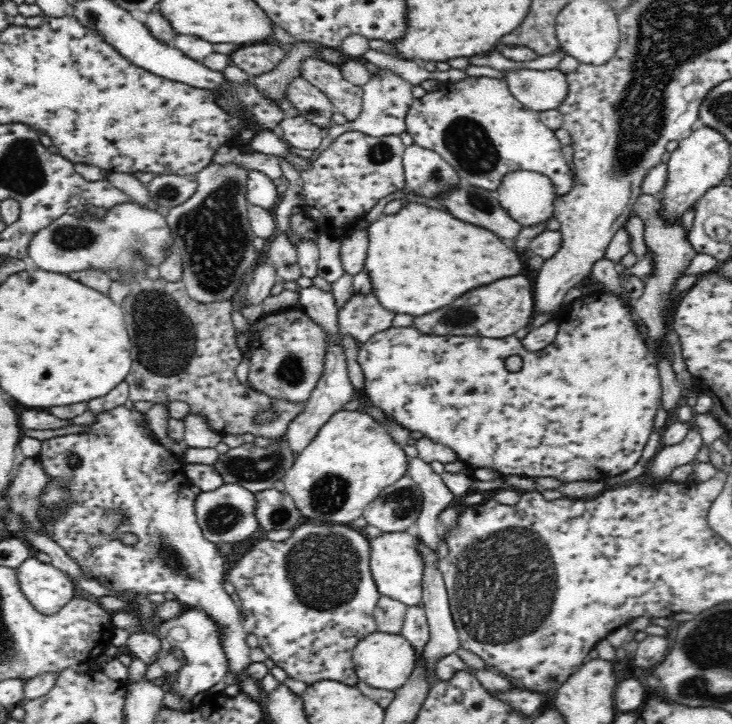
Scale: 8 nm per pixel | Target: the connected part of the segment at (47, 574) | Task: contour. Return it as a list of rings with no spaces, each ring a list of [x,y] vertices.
[[[31,557],[16,571],[22,593],[44,615],[53,615],[76,598],[73,579],[52,564]]]

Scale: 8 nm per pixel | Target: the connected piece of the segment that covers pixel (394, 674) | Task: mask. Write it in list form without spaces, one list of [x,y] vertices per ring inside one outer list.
[[[380,630],[373,632],[358,642],[351,657],[359,681],[384,691],[402,688],[416,666],[416,649],[402,633],[390,634]]]

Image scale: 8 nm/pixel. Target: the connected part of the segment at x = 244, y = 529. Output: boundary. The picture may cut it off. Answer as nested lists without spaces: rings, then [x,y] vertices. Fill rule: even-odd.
[[[222,484],[220,488],[201,492],[195,500],[195,513],[203,535],[210,542],[242,542],[258,532],[259,522],[255,517],[256,497],[254,492],[239,484]]]

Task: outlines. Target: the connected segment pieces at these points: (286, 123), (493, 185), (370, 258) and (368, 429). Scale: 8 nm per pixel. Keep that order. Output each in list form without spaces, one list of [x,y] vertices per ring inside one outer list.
[[[302,115],[285,118],[278,126],[279,135],[294,148],[320,151],[327,143],[324,130]]]
[[[467,77],[461,82],[440,83],[434,92],[427,92],[422,98],[414,98],[406,114],[406,132],[418,146],[437,152],[451,164],[462,183],[468,183],[487,191],[496,191],[506,173],[515,170],[540,172],[552,179],[556,196],[565,195],[574,186],[571,165],[562,153],[563,144],[555,132],[542,124],[539,111],[526,108],[512,96],[505,80],[496,78]]]
[[[412,201],[405,202],[396,214],[382,215],[376,219],[367,228],[367,235],[369,247],[364,268],[372,280],[374,294],[386,310],[410,314],[415,318],[454,302],[468,290],[492,284],[494,280],[506,276],[516,276],[522,272],[522,266],[525,266],[525,261],[520,260],[518,254],[508,248],[494,232],[478,228],[474,224],[466,224],[442,210]]]
[[[340,410],[335,412],[324,424],[319,431],[314,436],[314,440],[309,442],[308,446],[300,452],[300,454],[295,456],[295,461],[293,465],[286,471],[286,474],[283,476],[283,482],[285,486],[285,491],[294,499],[294,503],[296,503],[296,507],[300,511],[302,517],[308,518],[308,523],[310,524],[322,524],[322,523],[334,523],[341,525],[349,525],[356,520],[356,518],[360,518],[362,516],[362,512],[364,512],[364,508],[369,502],[372,502],[375,498],[378,498],[378,495],[386,486],[390,486],[390,484],[394,484],[396,480],[400,480],[402,476],[407,474],[408,468],[408,457],[404,450],[400,447],[400,444],[396,443],[390,433],[388,433],[387,428],[384,425],[380,425],[374,418],[371,418],[368,413],[362,413],[360,411],[344,411]]]

